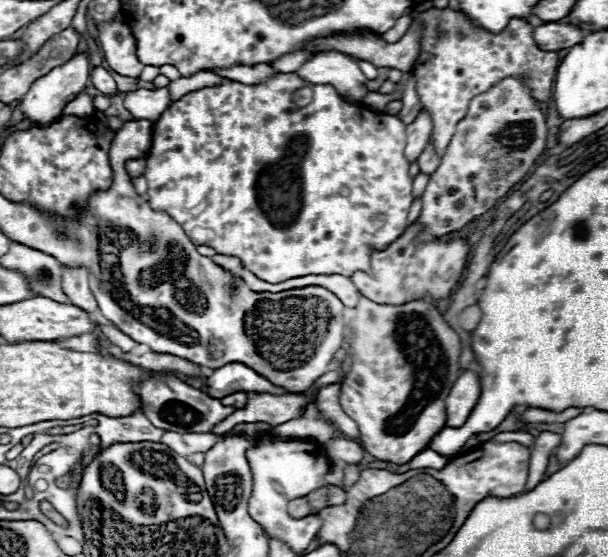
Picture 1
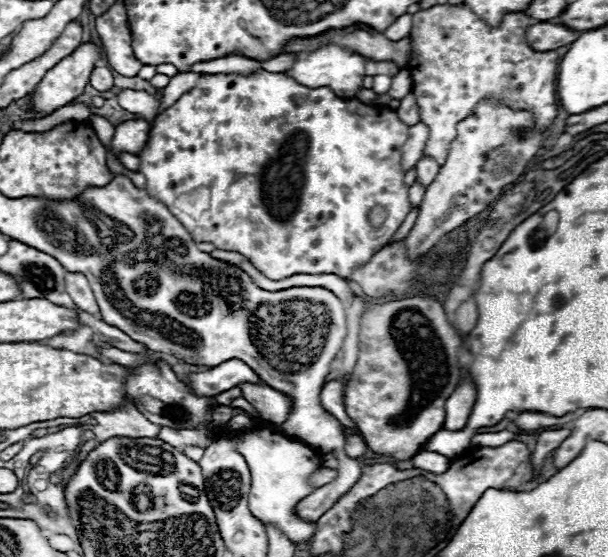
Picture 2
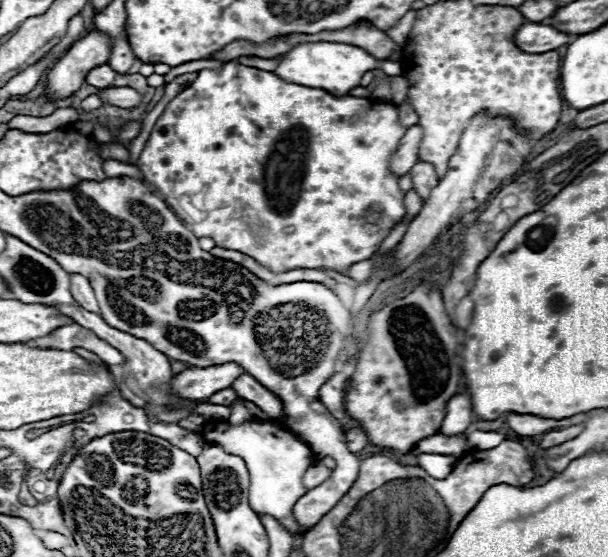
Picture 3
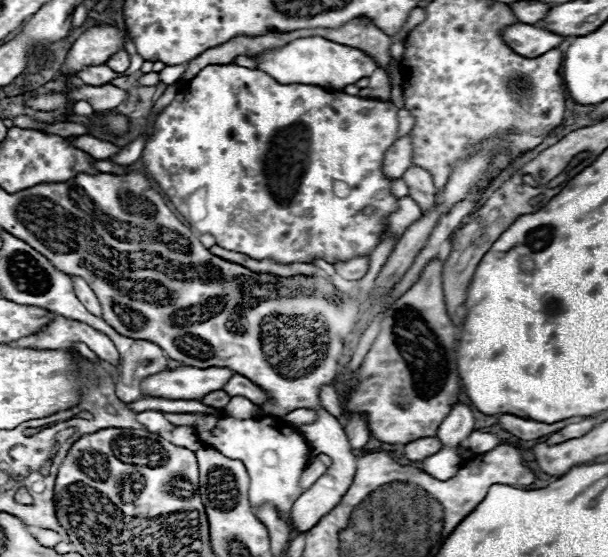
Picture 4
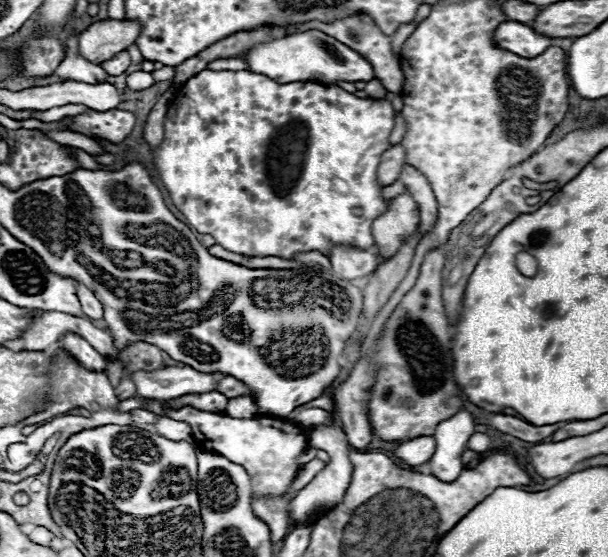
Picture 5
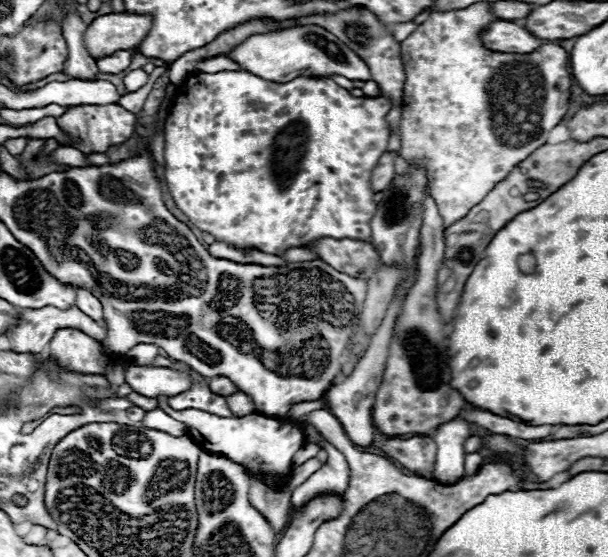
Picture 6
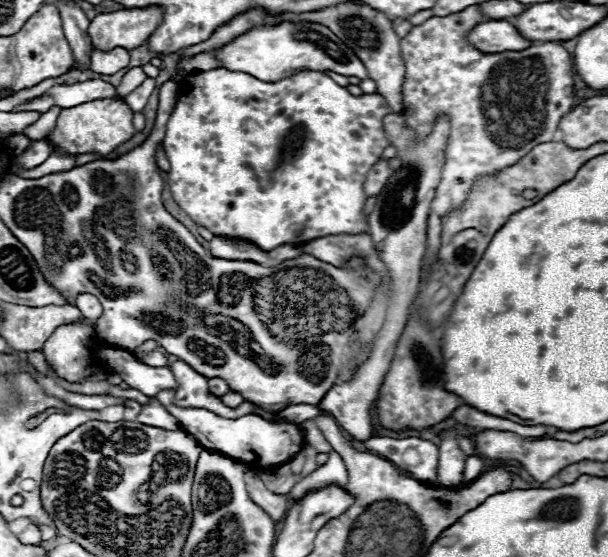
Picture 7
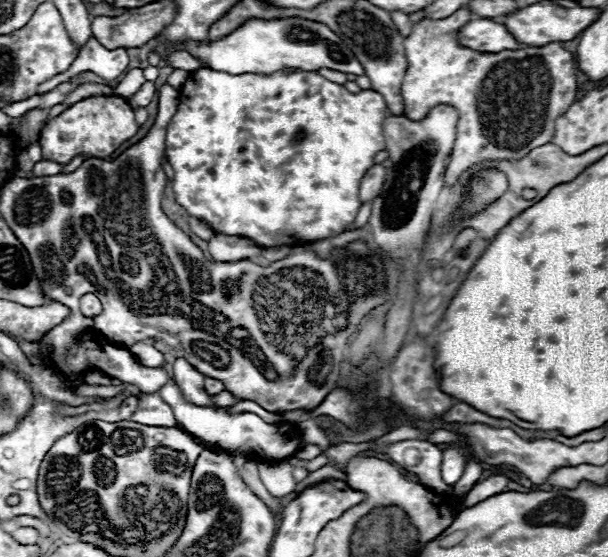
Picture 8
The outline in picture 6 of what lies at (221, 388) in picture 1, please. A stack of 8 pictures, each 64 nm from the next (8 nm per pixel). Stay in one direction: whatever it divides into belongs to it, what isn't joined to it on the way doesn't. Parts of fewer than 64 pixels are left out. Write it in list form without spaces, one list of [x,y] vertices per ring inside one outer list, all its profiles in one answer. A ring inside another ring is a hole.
[[[126,364],[126,382],[134,392],[158,398],[158,396],[178,396],[190,388],[190,372],[178,372],[174,368],[156,368],[156,366],[134,366]]]

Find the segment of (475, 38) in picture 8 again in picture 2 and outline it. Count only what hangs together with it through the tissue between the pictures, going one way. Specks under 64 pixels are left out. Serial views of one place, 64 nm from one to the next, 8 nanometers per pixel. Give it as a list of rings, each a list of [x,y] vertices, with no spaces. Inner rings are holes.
[[[540,22],[526,30],[528,44],[538,52],[548,52],[548,50],[556,50],[562,46],[570,46],[574,40],[578,40],[578,36],[580,32],[560,26],[560,24],[550,24],[550,22]]]

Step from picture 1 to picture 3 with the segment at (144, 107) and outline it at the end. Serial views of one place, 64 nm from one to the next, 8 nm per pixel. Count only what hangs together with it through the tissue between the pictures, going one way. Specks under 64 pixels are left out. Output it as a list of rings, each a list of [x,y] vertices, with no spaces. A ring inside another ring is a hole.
[[[128,86],[100,90],[98,96],[100,96],[102,102],[114,104],[114,106],[120,106],[120,108],[138,108],[144,102],[142,94],[138,94],[134,88],[128,88]]]

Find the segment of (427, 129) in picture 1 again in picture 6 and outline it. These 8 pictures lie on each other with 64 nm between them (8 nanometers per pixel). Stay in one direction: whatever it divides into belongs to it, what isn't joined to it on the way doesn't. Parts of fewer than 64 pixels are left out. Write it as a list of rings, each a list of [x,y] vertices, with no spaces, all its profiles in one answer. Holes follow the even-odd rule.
[[[384,152],[376,170],[372,172],[372,184],[376,188],[376,192],[384,190],[390,186],[390,182],[394,180],[396,176],[396,170],[394,170],[394,160],[398,158],[398,152]]]

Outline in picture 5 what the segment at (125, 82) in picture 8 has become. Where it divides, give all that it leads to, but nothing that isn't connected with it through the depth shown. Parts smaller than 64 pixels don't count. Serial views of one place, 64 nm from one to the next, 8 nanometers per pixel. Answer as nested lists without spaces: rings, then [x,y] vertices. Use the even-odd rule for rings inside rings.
[[[142,70],[134,72],[134,74],[130,74],[126,78],[126,84],[128,84],[130,90],[144,90],[144,88],[150,88],[154,82],[156,80],[152,78],[152,74],[150,72],[142,72]]]

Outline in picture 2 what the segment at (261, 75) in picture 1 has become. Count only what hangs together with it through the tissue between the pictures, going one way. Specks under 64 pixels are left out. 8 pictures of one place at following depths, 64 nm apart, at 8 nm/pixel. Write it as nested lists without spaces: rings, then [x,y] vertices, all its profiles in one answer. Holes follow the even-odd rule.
[[[228,56],[222,60],[210,60],[210,62],[200,62],[190,68],[192,72],[202,72],[202,74],[214,74],[214,72],[234,72],[242,76],[250,76],[258,70],[262,70],[258,60],[242,58],[242,56]]]

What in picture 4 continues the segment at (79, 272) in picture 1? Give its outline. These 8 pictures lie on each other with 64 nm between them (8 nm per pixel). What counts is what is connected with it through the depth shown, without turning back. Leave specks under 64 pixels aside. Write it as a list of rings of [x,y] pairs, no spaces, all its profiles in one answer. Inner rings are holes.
[[[74,276],[72,280],[74,280],[74,292],[76,292],[78,300],[86,306],[86,310],[88,310],[90,314],[94,314],[94,316],[102,316],[100,304],[98,304],[98,300],[96,300],[92,288],[86,284],[86,280],[82,280],[80,276]]]

